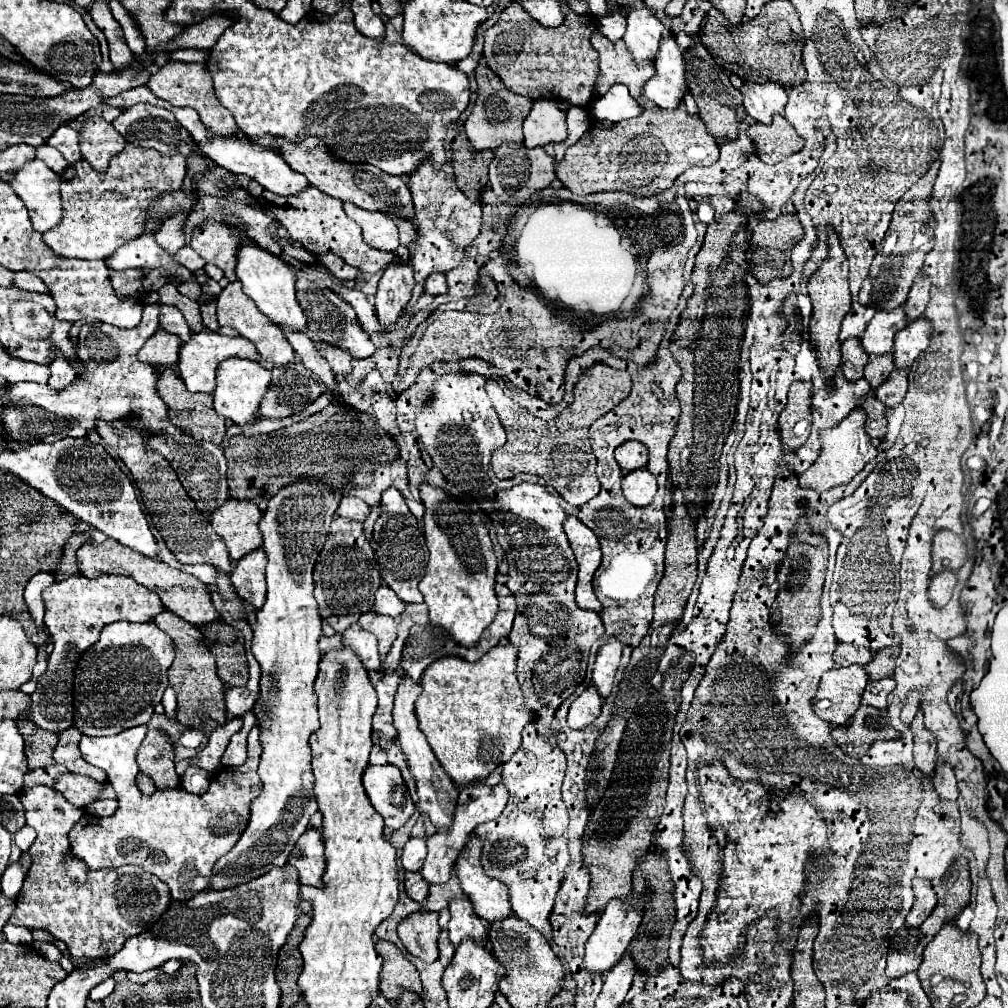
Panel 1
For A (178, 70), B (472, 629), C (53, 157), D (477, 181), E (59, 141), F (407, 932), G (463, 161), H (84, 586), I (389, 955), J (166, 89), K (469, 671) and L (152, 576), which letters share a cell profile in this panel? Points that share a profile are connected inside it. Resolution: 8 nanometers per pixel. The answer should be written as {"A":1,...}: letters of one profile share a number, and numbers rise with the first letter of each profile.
{"A":1,"B":2,"C":3,"D":4,"E":5,"F":6,"G":4,"H":7,"I":8,"J":1,"K":9,"L":10}

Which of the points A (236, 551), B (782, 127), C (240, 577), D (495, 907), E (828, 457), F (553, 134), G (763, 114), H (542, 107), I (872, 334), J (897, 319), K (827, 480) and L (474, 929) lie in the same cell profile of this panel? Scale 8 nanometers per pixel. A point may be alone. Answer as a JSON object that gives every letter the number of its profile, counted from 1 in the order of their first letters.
{"A":1,"B":2,"C":3,"D":4,"E":5,"F":6,"G":7,"H":6,"I":8,"J":8,"K":5,"L":9}

